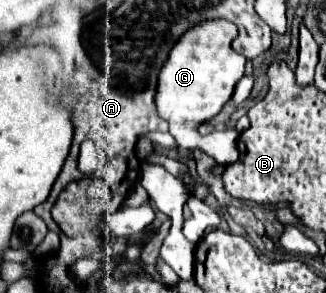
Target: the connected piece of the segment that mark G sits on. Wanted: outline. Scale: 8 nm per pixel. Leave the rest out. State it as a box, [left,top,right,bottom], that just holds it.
[155,20,247,150]

